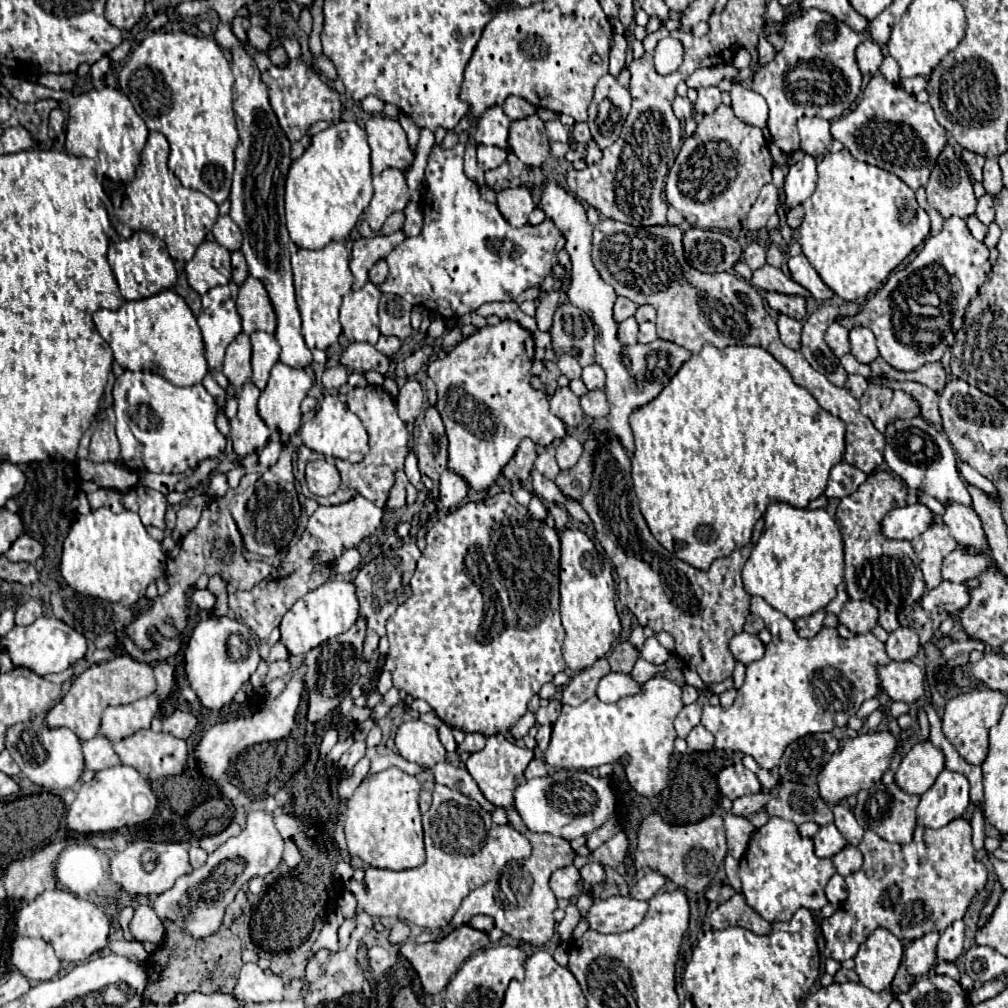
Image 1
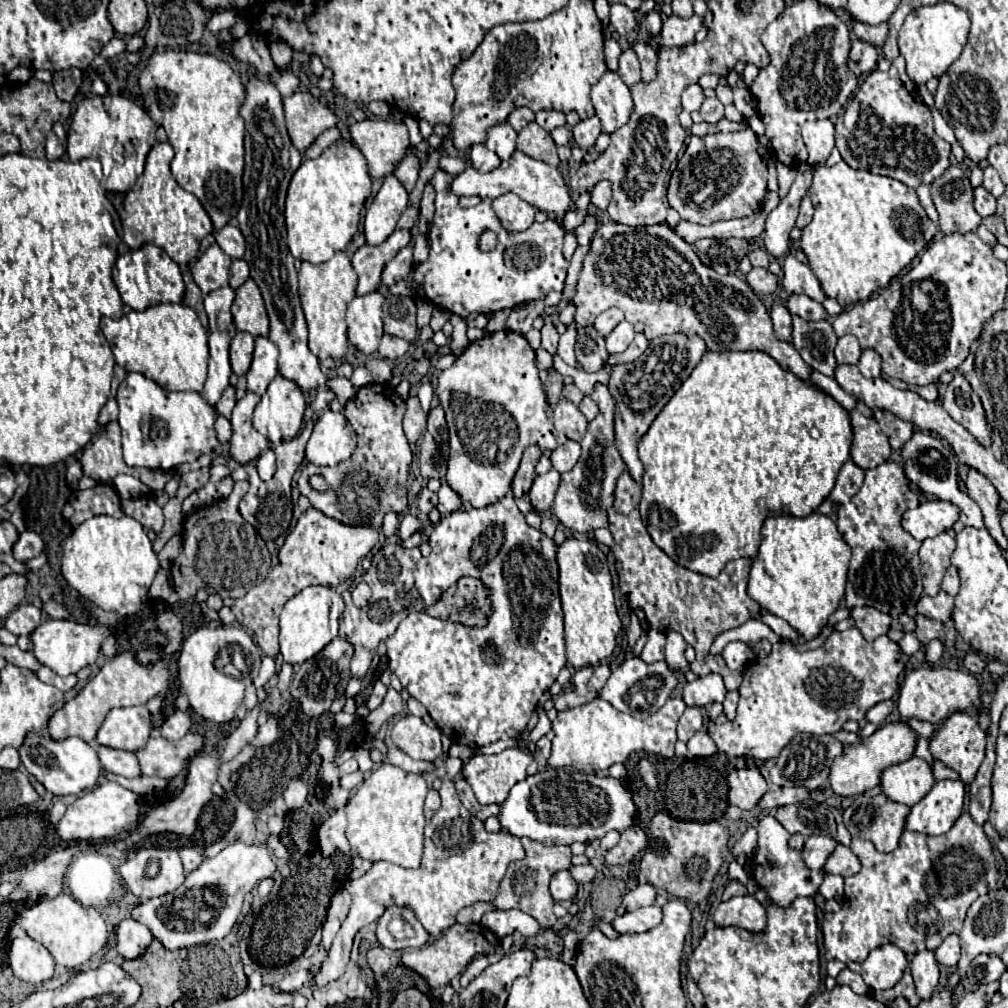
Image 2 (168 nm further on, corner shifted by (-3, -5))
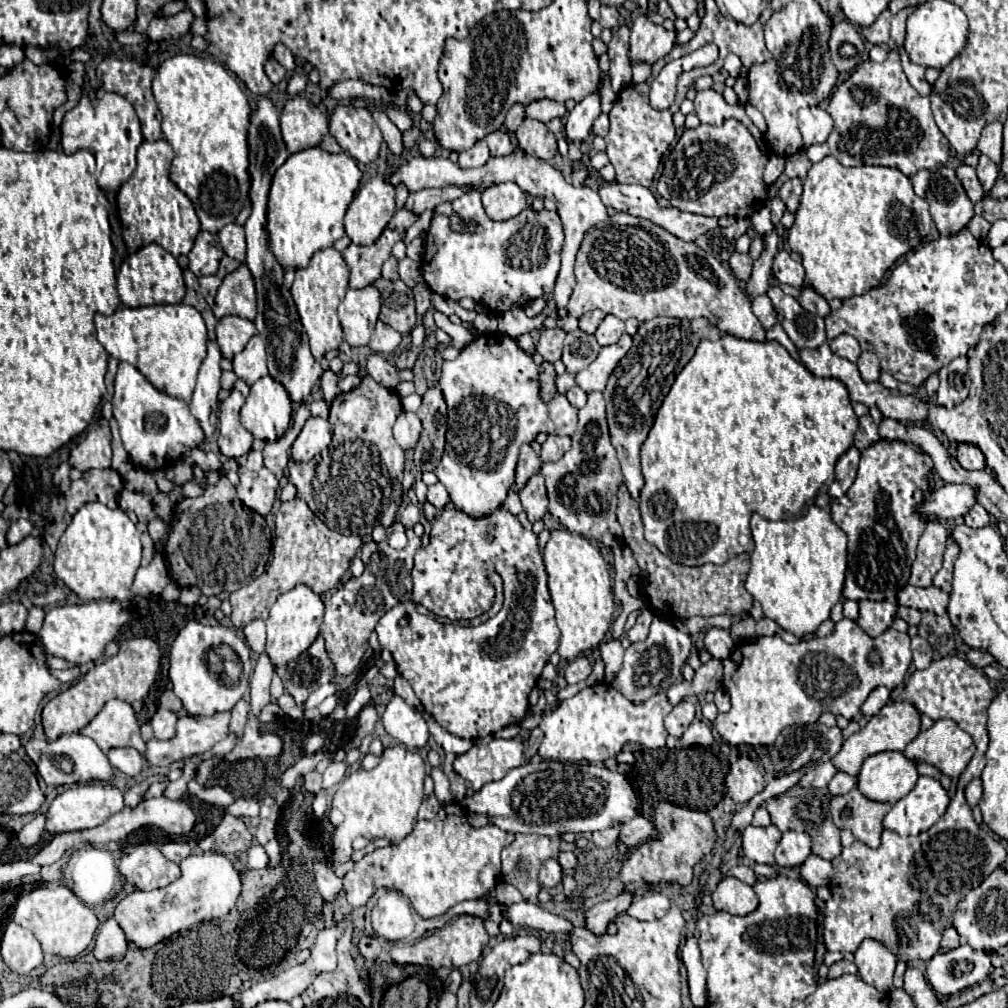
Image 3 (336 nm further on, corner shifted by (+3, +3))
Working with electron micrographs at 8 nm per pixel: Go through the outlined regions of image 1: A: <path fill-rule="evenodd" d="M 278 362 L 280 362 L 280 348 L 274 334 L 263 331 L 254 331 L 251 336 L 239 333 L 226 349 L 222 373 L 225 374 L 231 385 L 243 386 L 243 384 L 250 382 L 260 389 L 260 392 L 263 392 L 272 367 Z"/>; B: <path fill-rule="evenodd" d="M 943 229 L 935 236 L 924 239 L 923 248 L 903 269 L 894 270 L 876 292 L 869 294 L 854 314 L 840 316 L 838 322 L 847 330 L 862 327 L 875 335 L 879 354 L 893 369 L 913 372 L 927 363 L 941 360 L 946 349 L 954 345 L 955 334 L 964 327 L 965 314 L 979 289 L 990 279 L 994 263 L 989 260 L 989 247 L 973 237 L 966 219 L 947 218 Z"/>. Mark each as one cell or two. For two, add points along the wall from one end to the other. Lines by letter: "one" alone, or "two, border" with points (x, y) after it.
A: two, border (250, 336), (250, 359), (250, 381)
B: one

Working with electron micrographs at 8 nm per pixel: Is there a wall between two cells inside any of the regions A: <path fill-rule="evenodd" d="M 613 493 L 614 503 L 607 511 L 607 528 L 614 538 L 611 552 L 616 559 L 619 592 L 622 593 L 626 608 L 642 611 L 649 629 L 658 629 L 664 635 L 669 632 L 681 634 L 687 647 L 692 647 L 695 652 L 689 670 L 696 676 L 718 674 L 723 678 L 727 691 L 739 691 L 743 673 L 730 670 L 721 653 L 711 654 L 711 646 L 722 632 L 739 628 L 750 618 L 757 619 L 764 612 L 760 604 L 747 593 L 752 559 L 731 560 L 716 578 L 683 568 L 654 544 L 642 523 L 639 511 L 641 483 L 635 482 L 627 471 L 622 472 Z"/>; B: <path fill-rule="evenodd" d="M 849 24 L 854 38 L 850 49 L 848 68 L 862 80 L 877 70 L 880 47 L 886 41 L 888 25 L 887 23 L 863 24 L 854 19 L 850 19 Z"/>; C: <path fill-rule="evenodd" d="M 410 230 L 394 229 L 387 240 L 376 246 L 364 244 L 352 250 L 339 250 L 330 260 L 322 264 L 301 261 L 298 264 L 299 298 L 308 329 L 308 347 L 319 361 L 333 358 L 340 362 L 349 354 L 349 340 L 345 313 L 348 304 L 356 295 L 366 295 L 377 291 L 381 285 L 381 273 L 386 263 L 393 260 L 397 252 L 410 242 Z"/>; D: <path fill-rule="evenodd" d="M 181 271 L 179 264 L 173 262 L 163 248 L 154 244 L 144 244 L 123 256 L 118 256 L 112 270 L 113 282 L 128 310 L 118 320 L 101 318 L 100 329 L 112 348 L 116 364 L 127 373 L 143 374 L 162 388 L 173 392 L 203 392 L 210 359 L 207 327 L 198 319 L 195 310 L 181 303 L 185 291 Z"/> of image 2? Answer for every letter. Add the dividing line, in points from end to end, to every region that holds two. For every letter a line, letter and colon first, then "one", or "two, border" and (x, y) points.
A: one
B: two, border (854, 38), (869, 41), (879, 48)
C: two, border (351, 254), (350, 263), (357, 275), (357, 284), (354, 290), (357, 294)
D: two, border (180, 303), (160, 302), (149, 305), (141, 310), (128, 310)

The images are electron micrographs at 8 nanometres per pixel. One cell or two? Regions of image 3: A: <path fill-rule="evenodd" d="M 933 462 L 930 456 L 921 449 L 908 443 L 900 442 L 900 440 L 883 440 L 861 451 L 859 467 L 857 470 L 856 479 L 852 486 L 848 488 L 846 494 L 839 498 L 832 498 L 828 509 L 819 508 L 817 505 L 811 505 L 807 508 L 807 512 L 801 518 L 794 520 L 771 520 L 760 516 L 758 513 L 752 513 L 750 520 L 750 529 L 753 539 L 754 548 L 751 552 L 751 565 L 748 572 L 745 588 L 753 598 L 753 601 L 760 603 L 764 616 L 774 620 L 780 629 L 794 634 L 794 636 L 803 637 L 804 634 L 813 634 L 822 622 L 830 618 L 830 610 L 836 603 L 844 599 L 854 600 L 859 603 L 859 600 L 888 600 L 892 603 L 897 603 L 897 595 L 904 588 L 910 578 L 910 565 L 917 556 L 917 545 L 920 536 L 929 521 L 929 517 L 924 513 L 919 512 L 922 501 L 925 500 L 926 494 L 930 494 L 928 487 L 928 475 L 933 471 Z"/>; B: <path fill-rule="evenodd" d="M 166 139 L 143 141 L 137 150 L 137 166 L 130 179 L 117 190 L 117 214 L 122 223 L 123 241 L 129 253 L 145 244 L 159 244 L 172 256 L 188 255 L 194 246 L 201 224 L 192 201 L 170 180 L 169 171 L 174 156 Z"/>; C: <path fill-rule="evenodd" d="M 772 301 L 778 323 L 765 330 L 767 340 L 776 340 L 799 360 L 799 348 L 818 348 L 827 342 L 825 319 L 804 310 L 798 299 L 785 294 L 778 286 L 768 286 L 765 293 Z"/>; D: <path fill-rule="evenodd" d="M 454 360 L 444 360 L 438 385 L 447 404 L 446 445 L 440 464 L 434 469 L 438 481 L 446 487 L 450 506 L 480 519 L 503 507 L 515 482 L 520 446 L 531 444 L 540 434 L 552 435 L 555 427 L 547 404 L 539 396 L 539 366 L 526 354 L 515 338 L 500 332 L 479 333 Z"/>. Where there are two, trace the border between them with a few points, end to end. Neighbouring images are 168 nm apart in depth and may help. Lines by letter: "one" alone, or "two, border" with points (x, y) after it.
A: two, border (828, 509), (833, 521), (846, 534), (846, 570), (842, 588), (843, 597)
B: one
C: two, border (779, 322), (787, 336), (797, 349)
D: one

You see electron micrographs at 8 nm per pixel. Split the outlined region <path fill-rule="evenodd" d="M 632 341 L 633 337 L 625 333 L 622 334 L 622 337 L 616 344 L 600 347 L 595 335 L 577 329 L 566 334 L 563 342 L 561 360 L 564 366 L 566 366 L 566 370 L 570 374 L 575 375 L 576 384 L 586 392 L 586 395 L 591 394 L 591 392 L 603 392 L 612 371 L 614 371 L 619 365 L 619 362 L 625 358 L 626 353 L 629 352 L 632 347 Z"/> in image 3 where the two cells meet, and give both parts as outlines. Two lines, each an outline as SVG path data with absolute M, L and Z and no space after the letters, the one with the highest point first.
M577 329L566 334L561 360L566 366L566 370L570 374L576 375L596 359L600 349L595 335Z
M622 334L616 344L601 347L600 353L584 370L576 373L576 384L582 388L586 395L591 392L603 392L605 390L609 376L612 371L623 360L626 353L632 347L633 337L629 334Z

